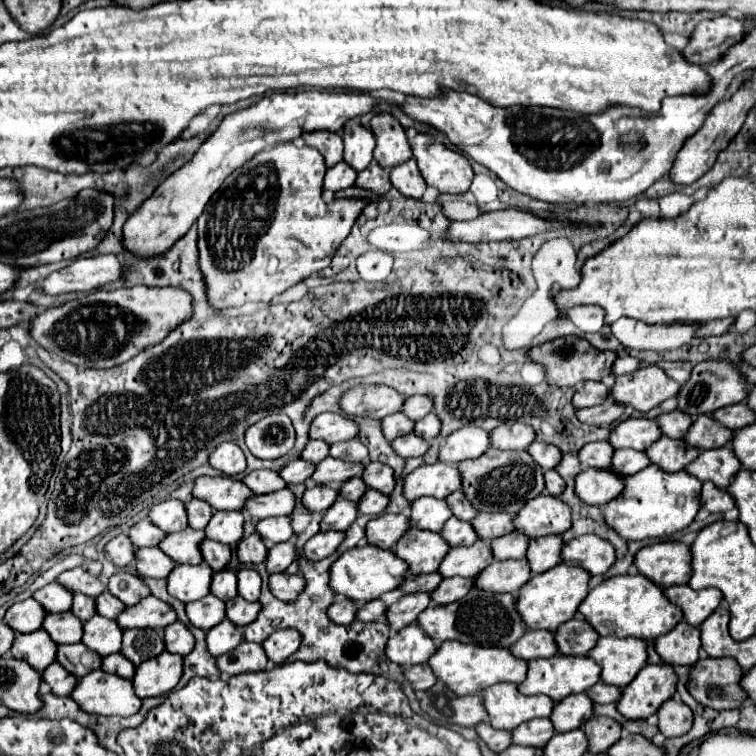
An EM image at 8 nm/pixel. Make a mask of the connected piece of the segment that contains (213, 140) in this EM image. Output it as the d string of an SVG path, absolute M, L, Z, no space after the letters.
M298 91L298 93L268 93L258 103L230 113L222 119L216 131L200 145L194 157L174 171L164 183L156 187L150 199L146 199L138 211L130 215L124 225L124 245L128 251L140 257L162 255L172 243L176 243L192 223L202 215L208 199L220 189L224 179L238 167L250 161L256 153L278 143L288 143L306 131L340 131L348 119L360 119L372 107L376 99L368 93L334 93L334 91Z

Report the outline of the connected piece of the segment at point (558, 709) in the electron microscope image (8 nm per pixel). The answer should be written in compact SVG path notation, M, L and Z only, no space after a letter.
M568 695L560 703L554 703L550 721L556 733L566 733L572 729L580 729L592 717L592 701L586 695Z

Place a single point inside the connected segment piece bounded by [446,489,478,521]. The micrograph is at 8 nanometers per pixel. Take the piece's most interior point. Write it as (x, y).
(457, 502)

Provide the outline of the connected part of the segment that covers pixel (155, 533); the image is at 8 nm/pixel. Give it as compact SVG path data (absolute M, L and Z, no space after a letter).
M142 519L130 527L128 537L134 547L154 547L164 539L164 531L154 527L148 519Z

